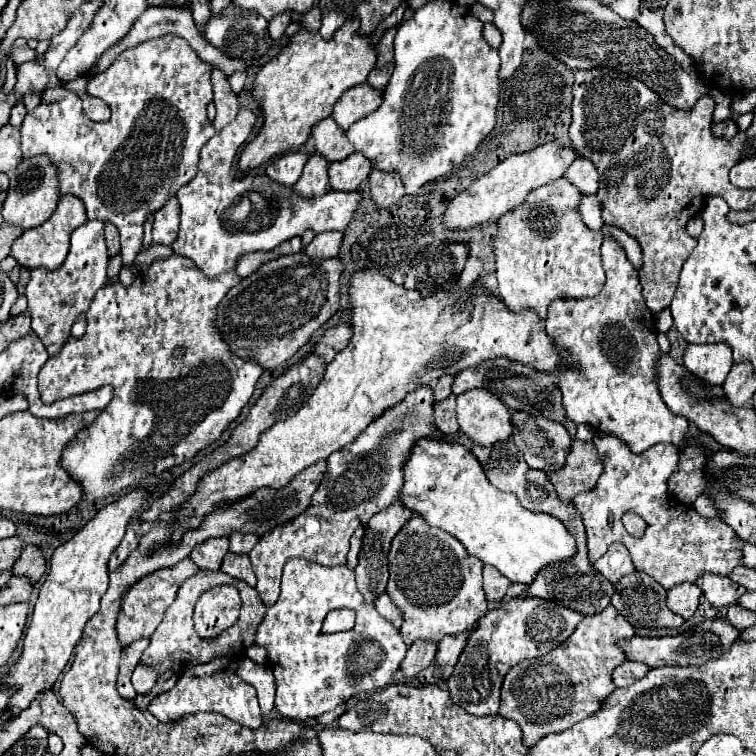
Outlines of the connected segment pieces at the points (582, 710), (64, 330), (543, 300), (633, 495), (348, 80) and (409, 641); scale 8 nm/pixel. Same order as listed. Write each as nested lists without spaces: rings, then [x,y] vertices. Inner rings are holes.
[[[611,605],[597,615],[583,617],[561,647],[551,649],[543,657],[521,661],[509,669],[501,687],[499,715],[519,723],[525,735],[525,745],[533,747],[545,735],[561,733],[577,721],[597,713],[603,699],[615,689],[611,679],[613,669],[627,661],[625,653],[619,649],[619,641],[627,641],[627,637],[633,635],[635,629]]]
[[[85,221],[85,225],[77,227],[71,233],[71,249],[65,263],[49,271],[45,267],[37,267],[31,271],[31,281],[27,283],[25,295],[29,299],[29,315],[31,315],[31,329],[41,337],[49,355],[59,353],[59,349],[69,339],[71,325],[77,321],[79,315],[85,315],[93,295],[107,285],[107,263],[109,253],[103,237],[103,223],[101,221]]]
[[[557,179],[549,185],[543,185],[527,195],[523,205],[507,211],[499,221],[497,239],[493,243],[497,255],[497,281],[499,281],[499,297],[503,305],[507,305],[515,313],[523,313],[523,309],[535,311],[543,321],[547,319],[547,311],[551,301],[561,297],[583,299],[595,297],[605,285],[605,273],[601,263],[601,241],[603,235],[599,231],[591,231],[575,207],[571,209],[555,209],[551,205],[549,195],[539,195],[539,191],[579,191],[567,179]]]
[[[597,431],[591,441],[603,461],[603,473],[591,491],[579,493],[573,499],[573,505],[583,515],[591,563],[595,563],[609,545],[623,543],[629,549],[635,569],[645,571],[665,589],[685,581],[697,583],[705,573],[729,575],[733,567],[739,565],[741,545],[735,541],[735,533],[727,523],[721,519],[701,517],[689,505],[669,497],[667,479],[679,463],[679,449],[675,445],[659,443],[637,455],[615,435]],[[627,511],[633,511],[647,521],[643,537],[631,537],[623,527],[621,517]]]
[[[347,21],[331,39],[301,29],[279,55],[259,69],[251,95],[263,113],[263,125],[255,139],[241,151],[237,163],[239,171],[247,173],[269,163],[279,153],[299,149],[307,141],[311,127],[331,115],[333,103],[347,89],[367,79],[369,71],[375,67],[375,49],[369,37],[357,35],[357,29],[357,21]]]
[[[413,515],[405,527],[393,537],[391,551],[389,551],[389,585],[387,595],[391,601],[401,609],[403,613],[403,627],[401,637],[407,647],[411,647],[415,641],[435,641],[435,645],[455,633],[465,633],[467,629],[473,629],[473,625],[487,613],[487,601],[481,587],[481,569],[483,563],[467,553],[467,549],[451,537],[445,531],[439,531],[423,521],[423,517]]]

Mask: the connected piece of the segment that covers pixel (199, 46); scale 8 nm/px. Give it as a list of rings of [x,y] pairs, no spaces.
[[[183,5],[183,7],[147,7],[147,11],[135,21],[135,25],[131,27],[131,31],[129,31],[117,45],[113,45],[111,49],[107,49],[107,51],[101,55],[101,59],[95,63],[95,69],[91,69],[91,73],[105,71],[121,51],[125,51],[125,49],[129,49],[129,47],[135,47],[135,45],[139,45],[139,43],[143,43],[143,41],[147,41],[147,39],[155,39],[155,37],[167,35],[167,33],[173,33],[173,35],[177,35],[177,37],[183,37],[183,39],[197,51],[197,55],[199,55],[203,61],[211,63],[211,65],[217,67],[217,69],[223,69],[225,75],[231,75],[233,71],[243,71],[243,69],[247,67],[247,63],[233,61],[233,59],[225,57],[223,53],[219,53],[219,49],[215,49],[213,45],[209,45],[209,43],[199,35],[199,31],[195,31],[195,23],[193,23],[193,17],[191,17],[191,7],[189,7],[189,5]]]

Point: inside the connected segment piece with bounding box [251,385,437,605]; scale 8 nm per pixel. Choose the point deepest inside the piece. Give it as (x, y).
(363, 478)

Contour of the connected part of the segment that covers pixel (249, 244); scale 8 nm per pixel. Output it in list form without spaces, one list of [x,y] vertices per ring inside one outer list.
[[[241,109],[227,129],[215,133],[205,143],[201,149],[199,173],[175,193],[181,207],[181,225],[171,247],[177,255],[193,259],[209,277],[231,271],[235,261],[245,253],[271,251],[283,241],[303,235],[307,229],[313,229],[315,233],[343,231],[361,201],[359,191],[327,191],[323,197],[311,201],[301,199],[291,187],[277,185],[267,175],[249,173],[235,177],[231,165],[239,147],[247,141],[253,123],[255,115],[249,109]]]

